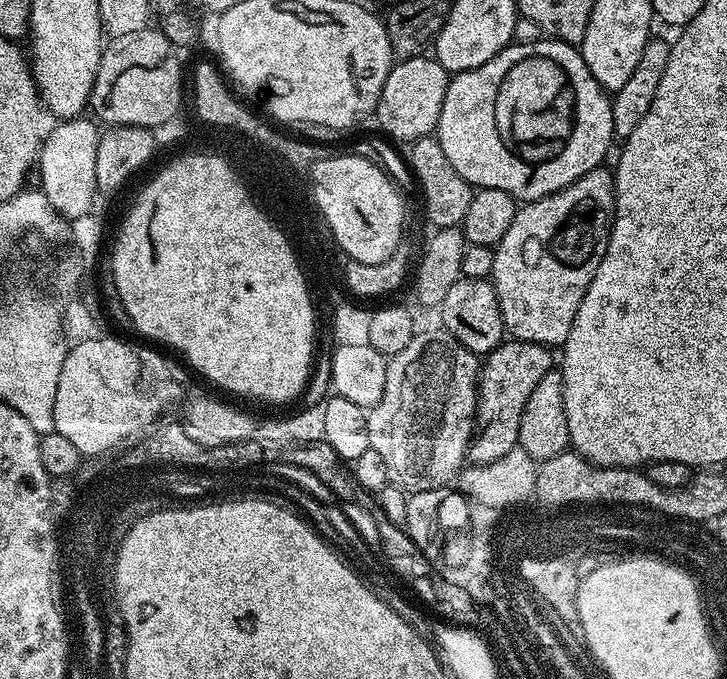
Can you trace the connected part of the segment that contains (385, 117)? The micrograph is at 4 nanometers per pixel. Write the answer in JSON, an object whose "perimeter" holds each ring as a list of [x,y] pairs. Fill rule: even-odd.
{"perimeter":[[[428,54],[393,63],[374,113],[374,120],[380,123],[381,130],[385,132],[381,133],[392,142],[411,142],[433,135],[442,114],[442,98],[446,98],[449,79],[450,74],[446,69]]]}

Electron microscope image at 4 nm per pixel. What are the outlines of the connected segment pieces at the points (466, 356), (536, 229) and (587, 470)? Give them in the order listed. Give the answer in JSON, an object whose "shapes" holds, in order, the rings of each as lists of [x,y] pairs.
{"shapes":[[[[443,330],[424,333],[421,331],[413,337],[409,345],[406,346],[401,353],[389,359],[388,369],[386,370],[386,390],[382,390],[382,398],[378,403],[372,408],[367,409],[368,446],[369,448],[378,450],[378,454],[386,462],[388,479],[393,485],[411,494],[421,492],[422,490],[444,488],[448,486],[448,483],[450,483],[452,479],[452,483],[457,479],[458,473],[465,467],[466,457],[468,455],[468,444],[472,441],[472,434],[476,427],[476,383],[480,381],[481,363],[481,357],[477,355],[477,353],[466,350],[466,346],[462,346],[462,342],[458,342],[449,332]]],[[[601,166],[582,174],[569,188],[558,190],[554,194],[544,196],[541,200],[529,200],[523,206],[517,207],[514,214],[514,222],[510,222],[510,230],[500,239],[500,243],[494,248],[494,266],[492,267],[491,282],[492,288],[496,291],[498,306],[502,310],[505,333],[511,339],[522,342],[534,342],[535,344],[547,344],[549,346],[562,346],[570,334],[570,326],[574,326],[574,314],[578,314],[578,306],[582,306],[582,298],[606,254],[608,239],[612,233],[612,213],[616,210],[616,181],[611,171]]],[[[574,450],[559,452],[554,458],[543,461],[536,469],[536,478],[539,483],[538,505],[545,509],[552,509],[558,504],[566,504],[575,500],[630,500],[647,501],[659,509],[671,513],[693,516],[696,513],[692,493],[685,486],[682,488],[663,488],[654,482],[643,471],[635,468],[598,468],[579,456]]]]}

